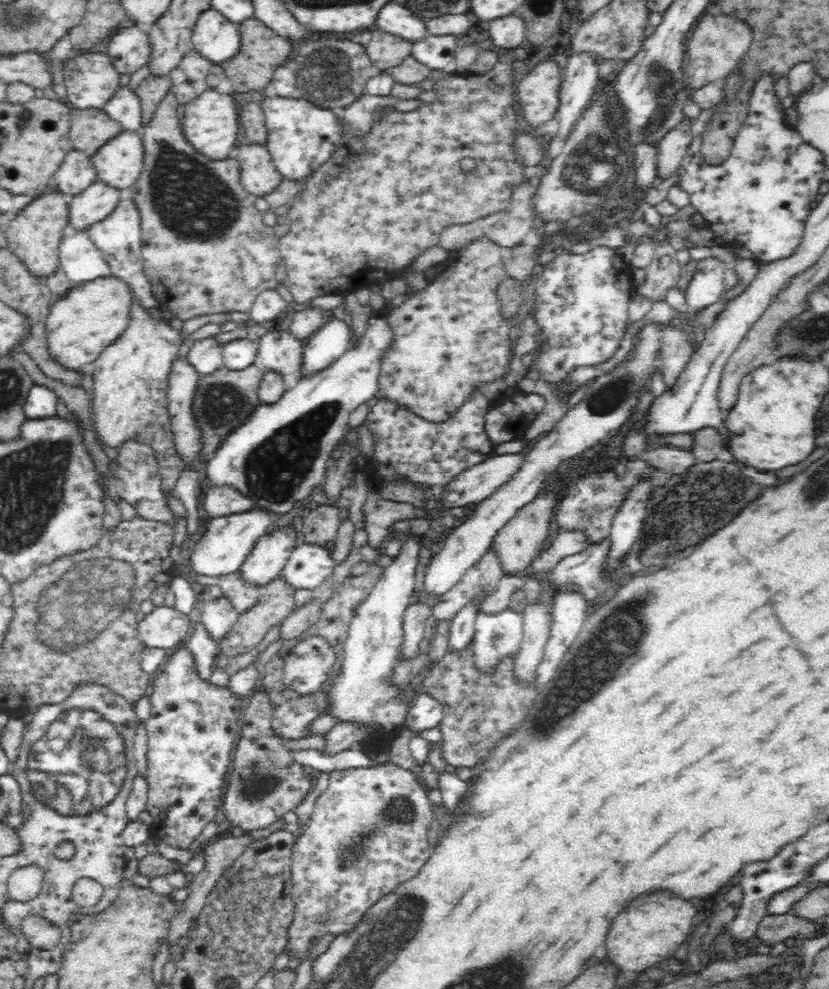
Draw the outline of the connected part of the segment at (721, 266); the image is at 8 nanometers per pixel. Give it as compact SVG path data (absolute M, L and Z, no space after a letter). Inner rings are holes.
M716 257L697 261L695 273L684 292L690 311L702 310L721 299L725 290L725 270L728 267Z

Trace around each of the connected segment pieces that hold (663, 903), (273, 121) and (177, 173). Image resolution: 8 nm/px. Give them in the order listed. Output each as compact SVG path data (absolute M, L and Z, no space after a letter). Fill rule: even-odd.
M656 890L636 898L612 922L606 940L609 960L625 972L630 970L640 973L650 966L659 964L685 946L688 934L692 930L694 916L694 904L690 900L672 896L672 892L668 890Z
M292 97L264 98L262 109L265 114L267 132L267 143L264 145L272 155L273 163L278 172L287 180L300 180L322 166L330 158L330 152L335 150L336 144L340 142L340 129L336 121L337 111L324 110L318 106L308 103L306 100L294 99Z
M170 92L158 106L150 124L142 128L143 169L138 180L126 191L141 217L142 272L150 281L159 308L174 312L175 318L183 322L190 318L206 318L206 314L248 314L256 296L278 284L276 266L281 260L278 234L262 221L263 215L255 209L255 197L242 184L236 156L212 159L192 147L176 116L178 105Z

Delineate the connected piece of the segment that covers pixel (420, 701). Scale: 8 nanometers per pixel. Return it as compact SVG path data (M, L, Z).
M427 693L413 696L406 712L405 726L411 731L423 731L441 725L443 704Z

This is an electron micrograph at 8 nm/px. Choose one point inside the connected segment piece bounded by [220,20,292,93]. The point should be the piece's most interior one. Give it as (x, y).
(247, 69)

